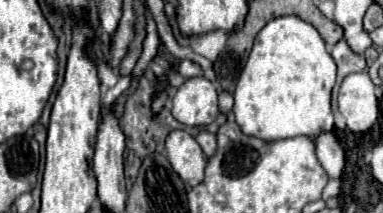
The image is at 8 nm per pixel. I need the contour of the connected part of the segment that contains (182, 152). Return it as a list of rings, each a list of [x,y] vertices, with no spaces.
[[[174,131],[166,139],[166,151],[168,151],[168,161],[172,169],[180,175],[188,187],[196,187],[204,179],[204,169],[206,169],[206,159],[192,135],[186,131]]]

